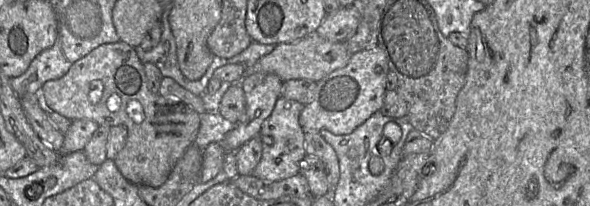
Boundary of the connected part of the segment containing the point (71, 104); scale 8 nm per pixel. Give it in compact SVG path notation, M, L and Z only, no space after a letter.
M121 40L99 45L74 62L64 76L45 82L40 96L48 111L56 111L71 121L90 119L110 127L124 125L127 128L126 142L114 158L114 163L128 181L138 186L158 187L163 184L185 150L194 144L201 123L201 114L190 105L149 89L143 63L135 48Z

